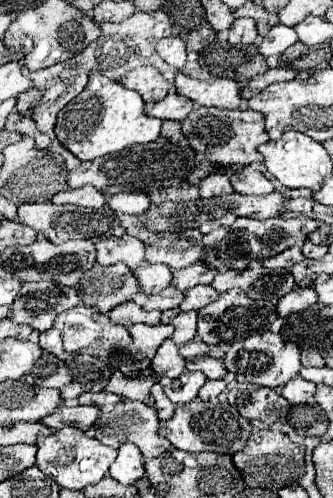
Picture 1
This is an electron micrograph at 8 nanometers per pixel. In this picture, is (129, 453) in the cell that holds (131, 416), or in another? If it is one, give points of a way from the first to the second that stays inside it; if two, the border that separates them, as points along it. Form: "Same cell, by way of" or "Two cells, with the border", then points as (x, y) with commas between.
Two cells, with the border (118, 450), (119, 447), (122, 447), (123, 445), (125, 445), (125, 443), (134, 443), (141, 450), (141, 453), (144, 455), (145, 459)

